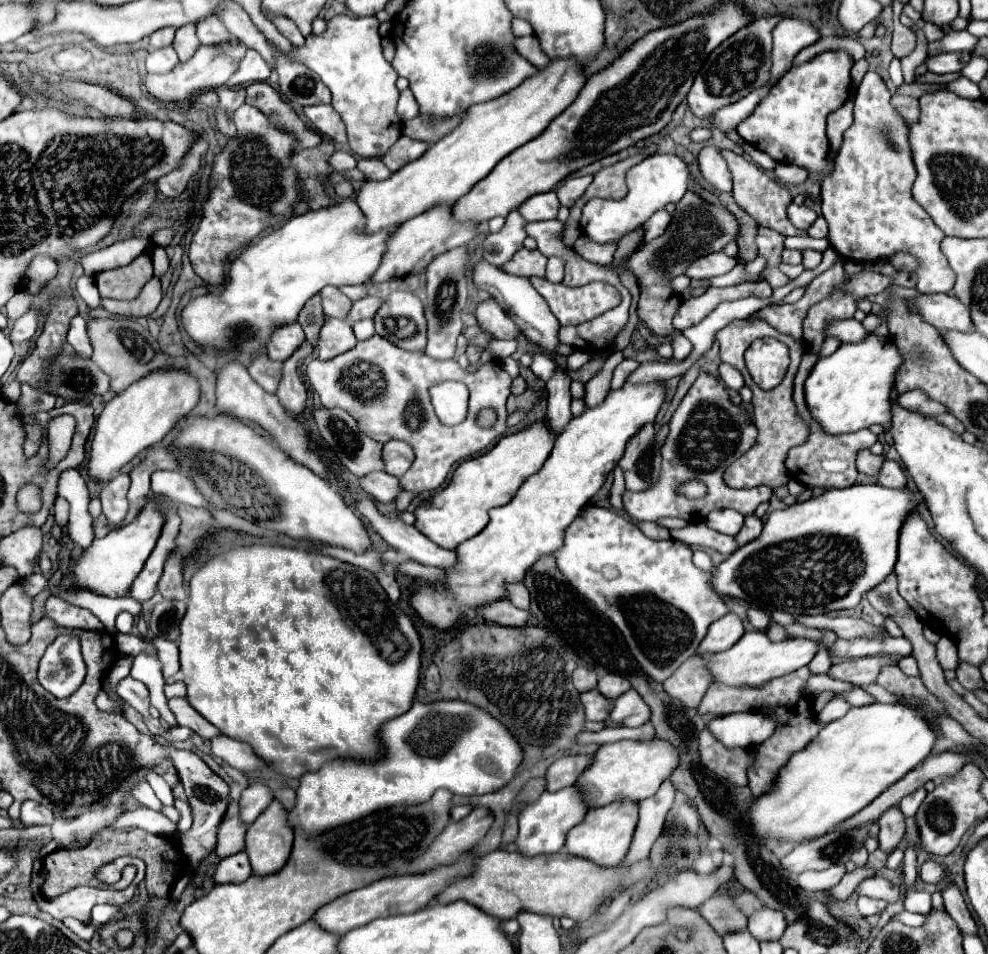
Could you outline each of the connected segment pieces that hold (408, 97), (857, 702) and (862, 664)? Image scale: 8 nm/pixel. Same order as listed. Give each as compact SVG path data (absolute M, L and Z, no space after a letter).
M405 88L399 96L399 104L397 104L397 114L401 120L411 120L419 114L419 104L413 96L413 92L409 88Z
M861 688L851 690L845 698L849 700L849 704L851 704L851 706L867 706L869 702L877 702L877 700L875 700L875 696L871 696L869 692L865 692L865 690L861 690Z
M867 656L867 658L855 658L855 660L845 660L841 664L831 666L829 676L837 678L837 680L845 680L851 682L855 686L869 686L875 684L875 676L879 674L879 668L885 662L887 656Z

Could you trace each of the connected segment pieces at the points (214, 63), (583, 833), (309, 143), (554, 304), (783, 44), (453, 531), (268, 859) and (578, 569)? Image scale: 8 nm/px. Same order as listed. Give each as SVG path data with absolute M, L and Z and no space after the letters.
M229 40L229 44L215 44L215 46L199 46L199 50L189 58L187 62L179 62L171 72L167 74L147 74L145 88L151 96L163 100L163 102L183 102L189 96L197 94L195 90L213 90L219 86L225 86L229 76L237 70L237 64L241 62L241 56L245 56L247 46L239 40Z
M619 800L619 802L607 804L603 808L589 810L587 816L583 818L583 822L569 830L563 852L591 860L591 862L599 864L601 868L615 868L621 864L621 860L627 854L635 826L637 826L637 802Z
M253 82L245 88L247 92L247 104L253 104L255 108L261 108L261 112L265 112L265 116L271 120L273 126L283 128L285 132L291 132L297 136L297 146L295 146L295 154L299 150L305 148L313 148L317 144L321 144L321 136L309 128L301 116L279 96L279 92L275 88L271 88L265 82Z
M531 278L531 284L541 296L545 296L561 324L579 324L597 318L621 302L619 292L603 282L569 288L563 284L551 284L545 278Z
M783 18L773 30L773 64L769 72L767 86L773 86L793 64L793 56L813 44L819 38L819 32L805 20Z
M539 422L517 434L503 436L489 452L479 458L465 460L457 466L451 482L443 490L435 490L423 504L415 508L415 528L431 542L445 550L455 550L461 542L479 534L489 522L489 510L513 500L519 486L535 474L553 448L553 434Z
M273 800L269 808L247 828L245 852L253 874L269 876L279 872L293 850L293 832L287 826L283 806Z
M589 506L585 514L573 520L573 524L565 530L563 548L555 552L557 566L567 582L575 590L581 590L581 594L621 630L631 656L637 660L645 676L657 682L663 682L689 656L693 656L699 642L705 638L709 624L729 612L725 602L709 586L711 574L699 570L691 562L691 556L693 552L687 544L677 540L651 540L637 528L635 522L629 522L629 518L599 506Z

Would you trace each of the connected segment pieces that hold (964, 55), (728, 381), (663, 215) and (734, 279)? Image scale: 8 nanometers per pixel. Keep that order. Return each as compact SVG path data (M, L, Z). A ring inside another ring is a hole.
M941 52L927 60L929 72L935 74L947 74L947 72L959 72L965 68L965 64L971 60L969 52Z
M719 364L719 376L725 382L725 386L729 386L729 388L733 388L733 390L743 388L743 376L737 370L733 370L733 366L729 366L729 364Z
M659 210L657 214L653 214L645 224L643 224L643 230L645 230L645 240L653 240L657 236L661 236L665 232L665 228L669 226L669 212L667 210Z
M739 262L731 272L727 272L725 276L719 276L719 278L711 278L709 280L711 286L735 286L735 284L741 284L741 282L753 282L753 276L745 270L745 264Z

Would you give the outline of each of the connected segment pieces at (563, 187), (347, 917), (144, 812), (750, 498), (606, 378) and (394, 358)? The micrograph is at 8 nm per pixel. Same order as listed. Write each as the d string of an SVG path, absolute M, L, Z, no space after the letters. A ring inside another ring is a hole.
M593 176L567 178L567 180L563 180L563 182L559 184L559 188L557 188L557 196L559 196L561 204L567 206L567 208L571 208L571 206L585 194L585 190L587 190L587 186L591 184L591 180L593 180Z
M467 856L459 860L453 866L443 866L435 868L429 874L405 874L405 876L393 876L393 878L381 878L375 880L369 886L363 886L361 890L353 890L349 894L343 894L341 898L321 906L313 920L331 934L343 936L349 930L357 926L365 926L375 918L385 918L385 916L397 916L397 914L411 914L417 910L423 910L451 880L457 880L459 876L467 876L473 870L473 856Z
M137 808L133 812L123 812L115 820L115 824L109 826L107 830L119 830L119 828L143 828L151 834L161 834L161 836L171 836L177 830L177 826L169 818L149 808Z
M701 374L697 382L691 386L679 408L675 410L671 424L669 424L669 436L661 448L663 462L661 462L661 476L657 478L657 484L653 484L647 490L641 492L623 492L623 504L625 510L633 520L659 520L659 518L685 518L689 522L701 522L711 510L717 508L735 508L743 516L749 512L755 512L755 508L761 502L768 502L773 491L765 486L749 488L749 490L735 490L729 488L723 482L723 472L725 468L741 458L755 442L757 438L757 428L749 416L749 412L743 406L731 404L729 396L719 396L727 394L725 386L709 376ZM689 478L701 478L709 492L705 498L699 500L689 500L681 494L677 494L677 484Z
M613 352L602 370L585 384L585 403L588 407L599 405L610 390L611 379L615 366L623 360L621 352Z
M373 336L369 340L363 340L363 342L357 342L357 346L345 354L339 354L335 356L333 360L311 360L309 366L307 366L307 378L313 386L313 390L319 394L321 398L321 404L325 408L343 408L345 412L349 412L357 424L359 424L359 430L369 434L373 440L379 440L379 442L387 442L387 440L405 440L407 444L411 444L413 452L415 452L415 462L413 466L399 478L401 482L401 488L403 490L413 490L417 494L423 494L423 492L431 492L435 488L439 488L447 474L449 474L449 468L453 466L453 462L459 462L467 456L473 456L477 452L481 452L483 448L491 446L499 436L505 434L507 430L507 410L505 410L505 402L507 402L507 396L509 392L507 390L499 390L499 370L493 370L493 374L485 374L485 366L481 366L479 370L475 372L467 372L463 370L455 360L433 360L429 358L425 352L407 352L407 350L401 350L397 346L393 346L389 340L381 338L381 336ZM443 380L461 380L467 384L469 388L469 412L467 412L467 418L457 424L457 426L447 426L443 422L439 422L431 402L429 402L429 386L431 384L437 384L437 382L443 382ZM485 406L493 406L497 408L497 424L493 428L479 428L475 426L475 416L479 412L479 408L485 408Z

